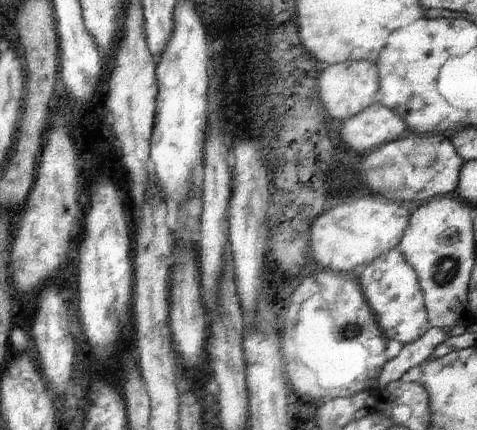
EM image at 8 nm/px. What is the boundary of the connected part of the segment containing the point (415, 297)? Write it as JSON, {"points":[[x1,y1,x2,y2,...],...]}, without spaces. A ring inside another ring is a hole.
{"points":[[398,248,389,250,362,266,361,274,356,280,359,281,377,323,389,340,398,340,407,345,416,342,431,327,416,270,406,262,404,254]]}

